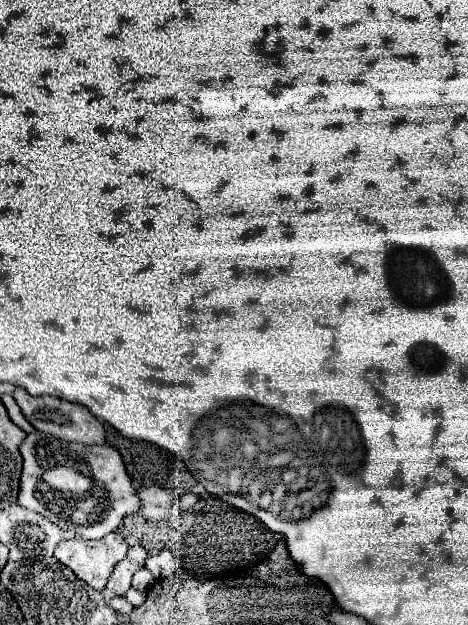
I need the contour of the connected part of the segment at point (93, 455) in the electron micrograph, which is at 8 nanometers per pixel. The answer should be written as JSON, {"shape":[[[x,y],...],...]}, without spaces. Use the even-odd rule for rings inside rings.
{"shape":[[[33,431],[19,447],[23,457],[19,503],[65,531],[83,539],[101,539],[115,531],[121,519],[139,509],[135,487],[123,467],[121,455],[109,445],[83,447]]]}

